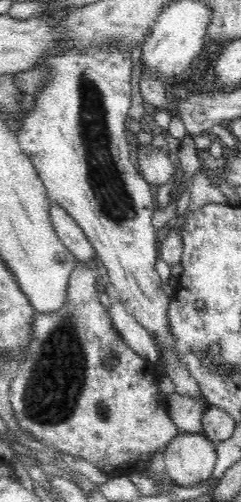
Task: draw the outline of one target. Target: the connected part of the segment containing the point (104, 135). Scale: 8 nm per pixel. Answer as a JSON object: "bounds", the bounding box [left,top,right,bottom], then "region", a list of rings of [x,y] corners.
{"bounds":[17,45,202,397],"region":[[[97,45],[89,51],[82,51],[82,49],[67,49],[55,57],[47,57],[45,61],[41,61],[35,68],[47,68],[51,72],[51,79],[49,84],[42,90],[39,96],[35,96],[34,108],[30,111],[25,111],[25,115],[19,119],[21,129],[18,131],[17,137],[19,140],[20,148],[23,153],[32,161],[38,176],[44,183],[47,195],[51,200],[59,203],[65,211],[69,212],[69,216],[75,219],[80,225],[96,251],[96,254],[100,257],[100,261],[104,263],[108,269],[109,279],[118,294],[120,295],[120,301],[125,304],[125,310],[129,314],[135,317],[137,322],[141,323],[149,335],[155,336],[155,345],[159,346],[157,349],[159,360],[161,360],[166,369],[168,369],[168,376],[172,379],[176,392],[187,397],[201,397],[202,389],[199,382],[188,372],[186,365],[176,357],[176,351],[174,351],[174,341],[172,340],[170,331],[168,330],[168,305],[172,300],[172,295],[167,295],[162,288],[162,281],[158,271],[156,270],[157,260],[157,245],[155,239],[157,239],[156,230],[153,228],[152,219],[155,211],[155,205],[153,204],[153,193],[149,188],[149,182],[141,176],[133,161],[129,158],[129,143],[127,142],[127,135],[125,134],[125,117],[127,117],[127,111],[131,107],[131,51],[128,49],[120,49],[118,45]]]}

